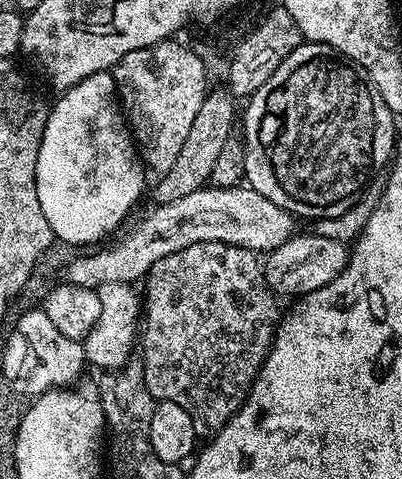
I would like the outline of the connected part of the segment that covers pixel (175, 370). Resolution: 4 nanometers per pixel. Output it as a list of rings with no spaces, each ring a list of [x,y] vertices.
[[[220,241],[188,245],[188,249],[156,261],[145,283],[144,326],[140,331],[144,385],[148,385],[148,393],[156,401],[176,401],[181,405],[192,417],[199,437],[213,437],[240,410],[264,365],[280,322],[279,300],[266,284],[259,256]]]

